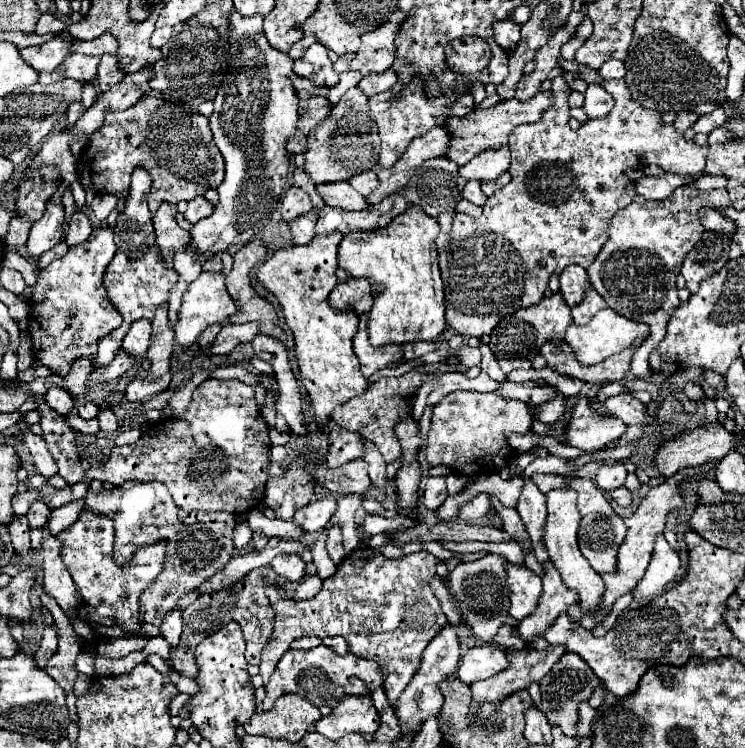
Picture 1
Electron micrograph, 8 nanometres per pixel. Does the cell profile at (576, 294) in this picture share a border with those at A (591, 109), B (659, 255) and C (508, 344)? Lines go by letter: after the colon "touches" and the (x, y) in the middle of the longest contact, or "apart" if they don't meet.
A: apart
B: touches (588, 278)
C: touches (564, 299)

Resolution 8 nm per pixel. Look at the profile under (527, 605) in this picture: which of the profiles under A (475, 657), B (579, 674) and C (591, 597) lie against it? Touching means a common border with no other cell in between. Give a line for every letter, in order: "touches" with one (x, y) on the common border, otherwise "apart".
A: apart
B: apart
C: apart

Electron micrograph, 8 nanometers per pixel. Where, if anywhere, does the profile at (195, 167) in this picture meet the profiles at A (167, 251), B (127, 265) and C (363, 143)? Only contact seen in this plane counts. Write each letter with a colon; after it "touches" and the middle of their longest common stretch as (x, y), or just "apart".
A: touches (162, 203)
B: touches (149, 188)
C: apart

